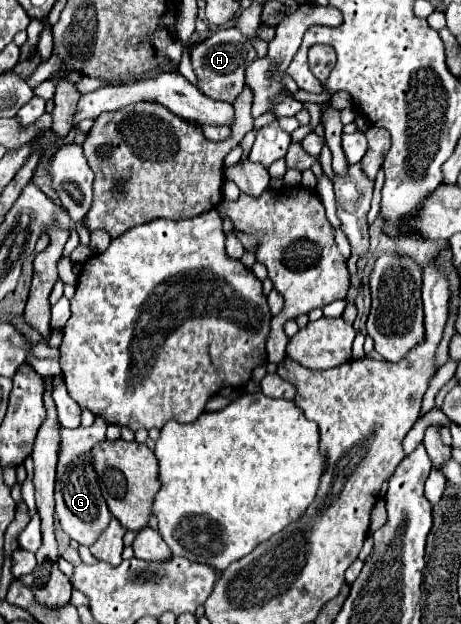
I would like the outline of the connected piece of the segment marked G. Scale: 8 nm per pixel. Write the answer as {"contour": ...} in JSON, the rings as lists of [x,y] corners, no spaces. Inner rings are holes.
{"contour":[[[95,416],[93,426],[65,430],[61,428],[61,450],[57,464],[57,484],[55,484],[55,514],[61,522],[61,528],[69,534],[69,538],[77,540],[81,546],[91,546],[97,536],[109,526],[111,512],[107,510],[105,498],[101,494],[97,474],[91,466],[91,448],[105,438],[107,424],[101,416]]]}

